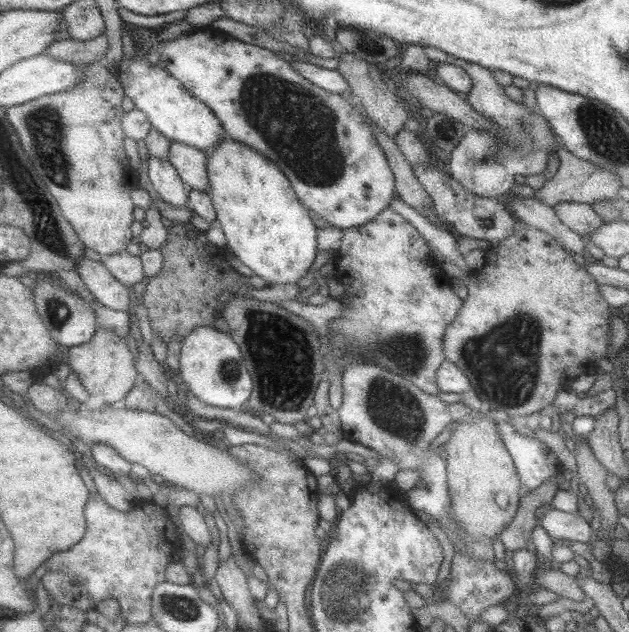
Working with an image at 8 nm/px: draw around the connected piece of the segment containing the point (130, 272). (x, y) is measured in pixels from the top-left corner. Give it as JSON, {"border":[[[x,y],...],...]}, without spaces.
{"border":[[[127,250],[102,255],[100,261],[121,284],[127,287],[132,287],[144,278],[144,266],[140,256],[131,255]]]}

